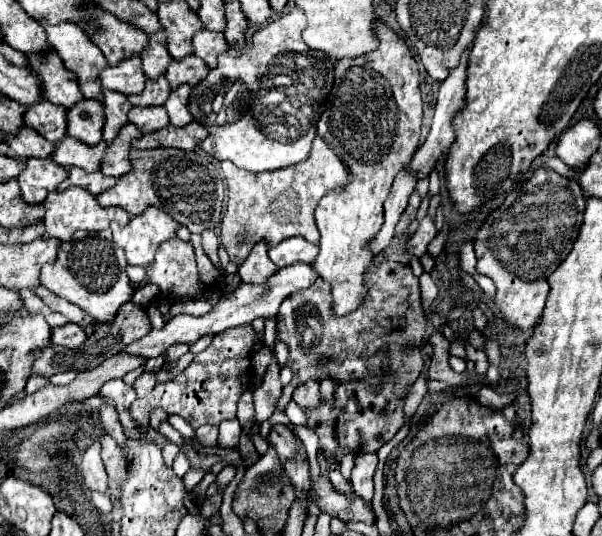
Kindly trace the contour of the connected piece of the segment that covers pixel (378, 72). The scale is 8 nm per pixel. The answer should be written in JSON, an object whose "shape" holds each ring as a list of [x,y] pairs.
{"shape":[[[380,18],[374,22],[374,34],[378,38],[378,48],[370,54],[362,54],[358,58],[342,58],[334,66],[334,84],[328,96],[326,110],[318,120],[318,136],[332,146],[332,150],[340,156],[340,160],[348,166],[350,184],[342,192],[330,192],[316,206],[316,224],[320,230],[320,252],[312,262],[316,274],[332,286],[332,314],[346,316],[354,312],[362,300],[366,298],[364,272],[374,260],[374,252],[370,250],[370,240],[378,234],[384,222],[382,204],[390,192],[390,184],[394,176],[410,164],[418,140],[420,140],[420,124],[422,124],[422,96],[420,96],[420,76],[416,60],[412,58],[410,48],[400,40]]]}

